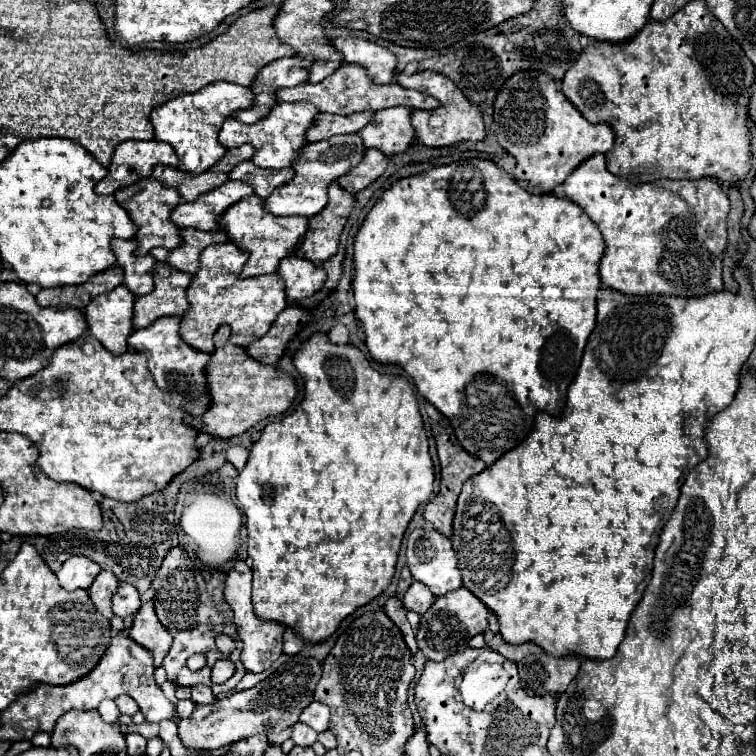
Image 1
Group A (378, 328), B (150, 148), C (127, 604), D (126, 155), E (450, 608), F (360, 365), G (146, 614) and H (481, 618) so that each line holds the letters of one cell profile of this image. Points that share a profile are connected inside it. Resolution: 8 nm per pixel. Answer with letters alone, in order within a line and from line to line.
A
B D
C
E H
F
G

